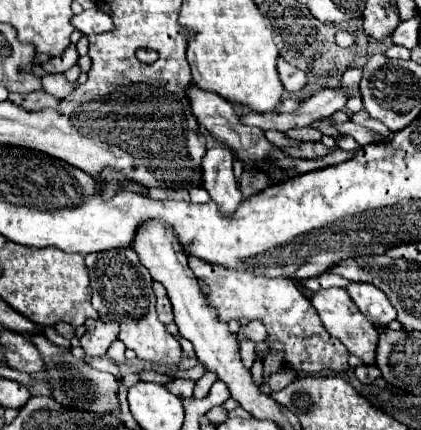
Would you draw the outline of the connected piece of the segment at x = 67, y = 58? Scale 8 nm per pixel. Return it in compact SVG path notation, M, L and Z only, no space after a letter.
M71 44L61 56L51 58L49 62L45 62L45 64L41 64L41 66L43 66L45 72L49 72L49 74L57 74L57 72L65 72L65 70L69 70L75 62L77 62L77 50L75 50L75 46Z

